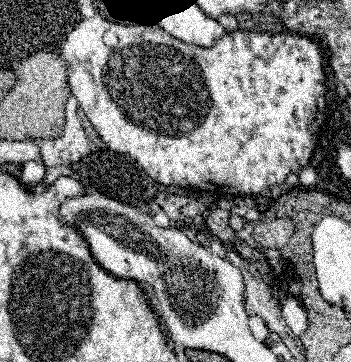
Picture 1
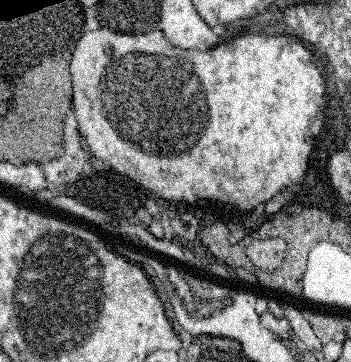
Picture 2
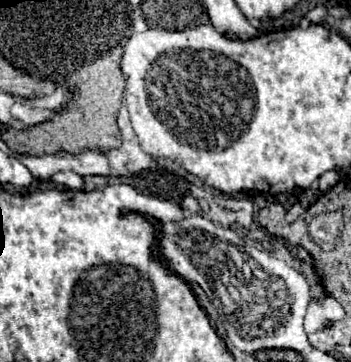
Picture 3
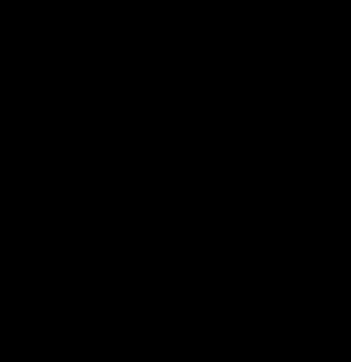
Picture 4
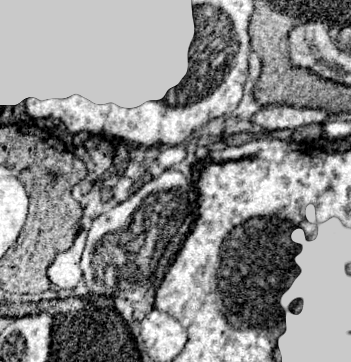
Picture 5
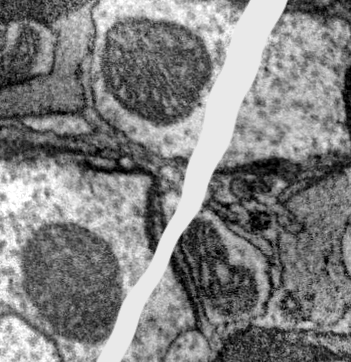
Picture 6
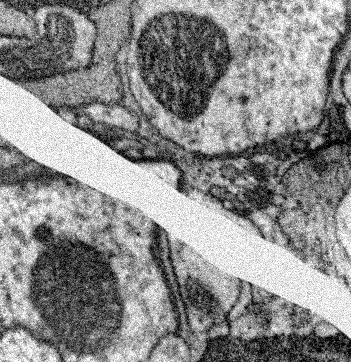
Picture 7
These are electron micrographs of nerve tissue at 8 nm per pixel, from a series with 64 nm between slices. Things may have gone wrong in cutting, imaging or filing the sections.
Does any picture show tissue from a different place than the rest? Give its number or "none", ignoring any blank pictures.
none

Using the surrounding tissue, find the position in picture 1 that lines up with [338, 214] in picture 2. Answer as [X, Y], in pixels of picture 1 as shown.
[342, 193]

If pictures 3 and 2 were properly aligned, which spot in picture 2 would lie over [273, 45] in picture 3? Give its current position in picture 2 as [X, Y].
[230, 52]

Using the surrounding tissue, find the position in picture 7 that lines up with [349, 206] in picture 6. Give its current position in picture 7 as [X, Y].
[336, 182]

